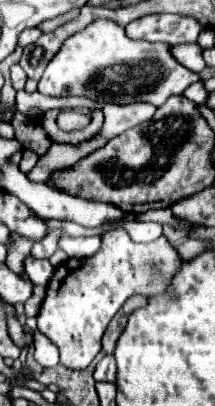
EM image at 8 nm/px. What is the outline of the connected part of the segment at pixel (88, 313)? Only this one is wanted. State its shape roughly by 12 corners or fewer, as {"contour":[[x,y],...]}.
{"contour":[[124,230],[64,262],[38,314],[68,368],[86,368],[134,296],[162,294],[182,260],[166,236]]}

